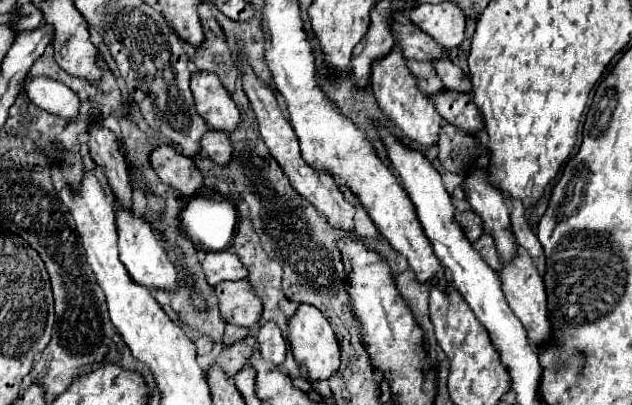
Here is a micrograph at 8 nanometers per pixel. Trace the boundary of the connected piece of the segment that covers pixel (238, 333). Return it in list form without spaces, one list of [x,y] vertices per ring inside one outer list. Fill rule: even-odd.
[[[227,325],[225,335],[223,335],[223,343],[225,345],[233,345],[235,341],[241,341],[241,339],[247,339],[247,337],[249,337],[249,329],[235,327],[235,325]]]

